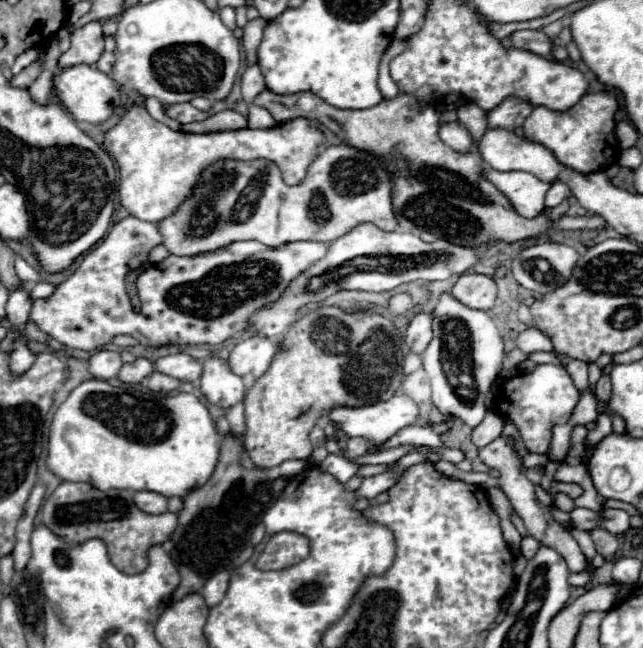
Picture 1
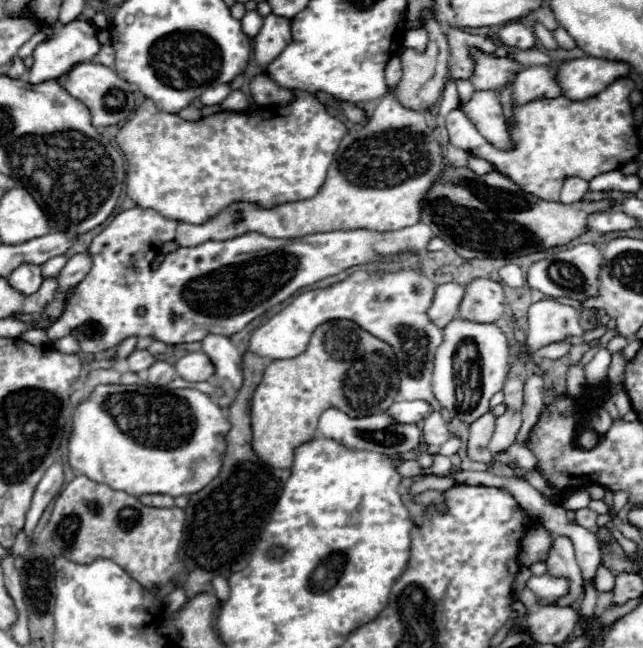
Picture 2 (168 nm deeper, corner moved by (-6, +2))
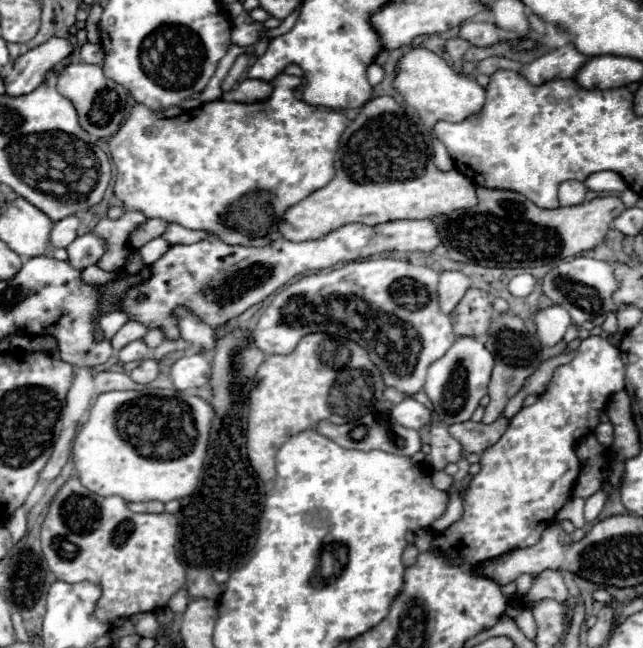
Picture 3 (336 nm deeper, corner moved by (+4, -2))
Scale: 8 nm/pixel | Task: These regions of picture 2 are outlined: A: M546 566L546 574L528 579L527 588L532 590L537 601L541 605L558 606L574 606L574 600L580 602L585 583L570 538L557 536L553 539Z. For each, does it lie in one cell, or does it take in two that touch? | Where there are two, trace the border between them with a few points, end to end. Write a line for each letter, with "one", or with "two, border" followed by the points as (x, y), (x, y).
A: two, border (546, 573), (563, 577), (568, 582), (566, 594), (554, 604)

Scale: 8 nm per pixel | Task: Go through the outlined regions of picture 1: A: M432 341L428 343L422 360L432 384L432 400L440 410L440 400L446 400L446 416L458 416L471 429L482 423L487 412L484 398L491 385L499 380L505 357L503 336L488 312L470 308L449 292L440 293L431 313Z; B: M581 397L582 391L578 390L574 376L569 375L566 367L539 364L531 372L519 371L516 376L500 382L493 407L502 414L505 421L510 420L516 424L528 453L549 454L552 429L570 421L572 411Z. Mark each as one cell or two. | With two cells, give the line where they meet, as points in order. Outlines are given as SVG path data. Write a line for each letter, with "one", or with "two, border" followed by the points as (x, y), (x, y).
A: one
B: one

